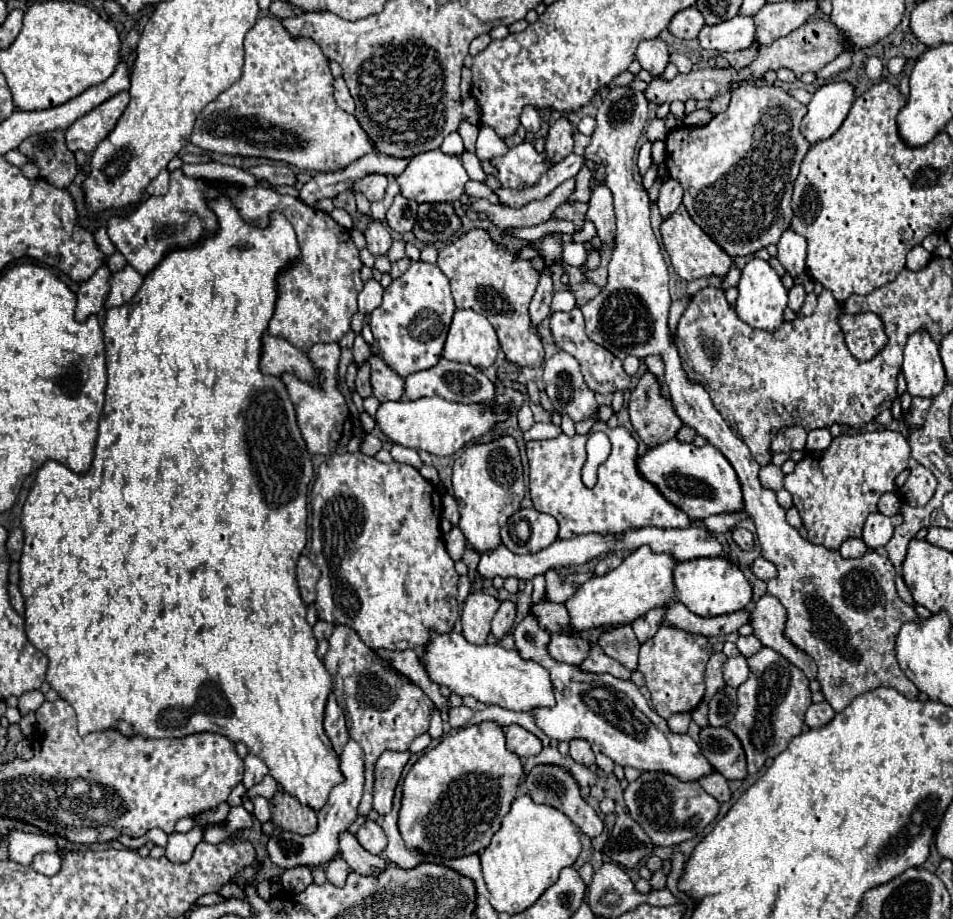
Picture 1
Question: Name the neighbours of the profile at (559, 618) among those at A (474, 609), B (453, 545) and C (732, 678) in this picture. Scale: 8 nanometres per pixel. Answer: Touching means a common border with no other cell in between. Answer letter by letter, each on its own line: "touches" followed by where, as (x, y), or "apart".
A: apart
B: apart
C: apart

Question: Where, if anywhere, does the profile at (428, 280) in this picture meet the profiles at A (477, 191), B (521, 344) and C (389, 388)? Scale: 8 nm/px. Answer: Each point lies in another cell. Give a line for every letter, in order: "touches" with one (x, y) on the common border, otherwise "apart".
A: apart
B: touches (449, 284)
C: touches (390, 367)

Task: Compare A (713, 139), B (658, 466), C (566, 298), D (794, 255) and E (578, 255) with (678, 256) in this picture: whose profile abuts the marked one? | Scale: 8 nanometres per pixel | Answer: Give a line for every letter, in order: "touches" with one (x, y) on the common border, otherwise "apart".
A: touches (705, 232)
B: apart
C: apart
D: apart
E: apart

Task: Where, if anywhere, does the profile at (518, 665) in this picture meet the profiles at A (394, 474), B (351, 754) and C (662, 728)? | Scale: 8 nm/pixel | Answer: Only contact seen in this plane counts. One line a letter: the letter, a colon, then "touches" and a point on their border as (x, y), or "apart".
A: touches (435, 631)
B: apart
C: touches (549, 677)

